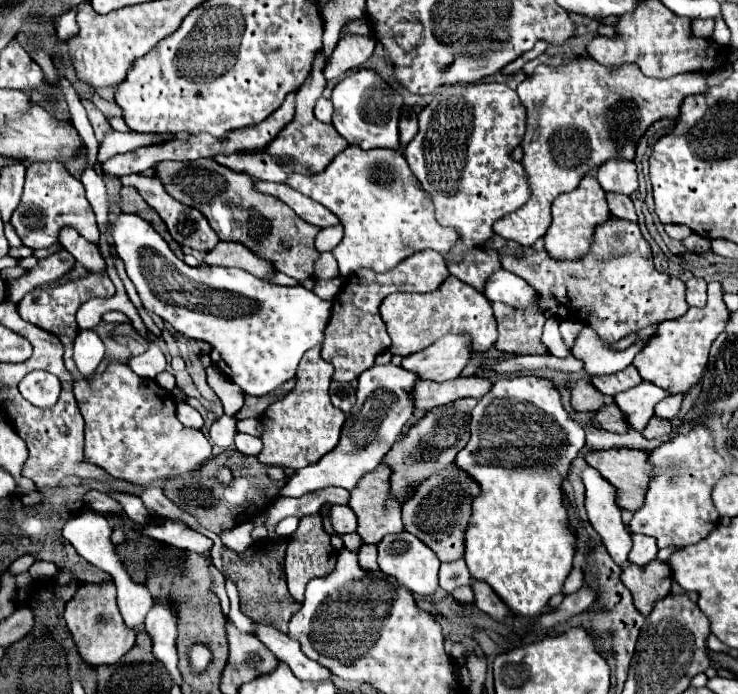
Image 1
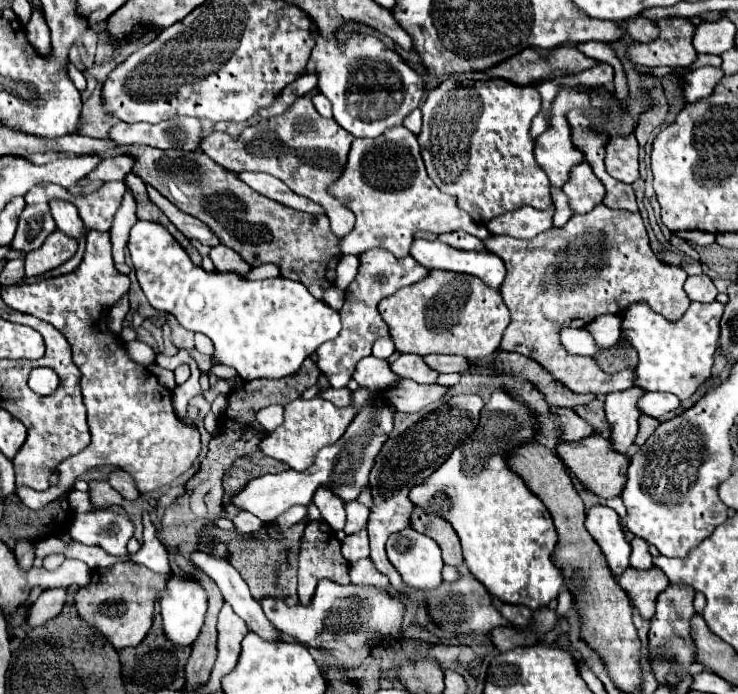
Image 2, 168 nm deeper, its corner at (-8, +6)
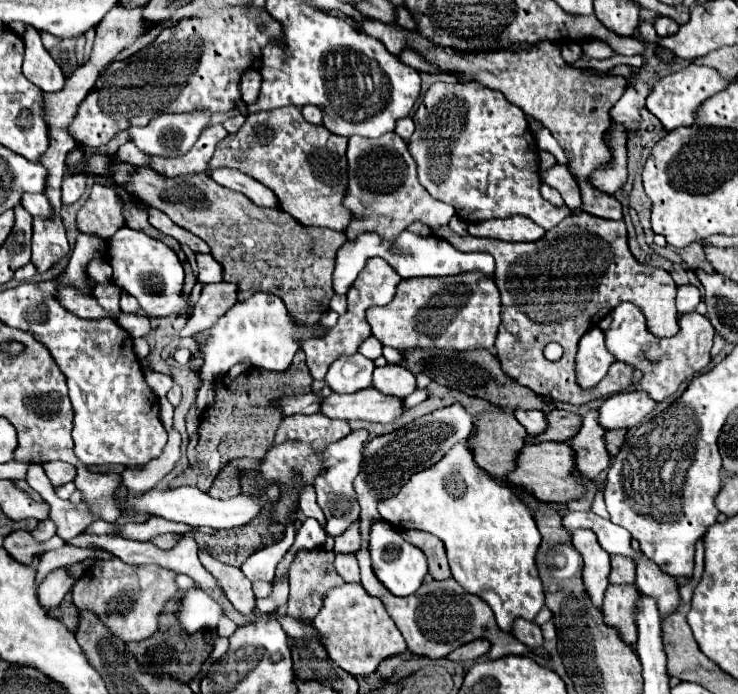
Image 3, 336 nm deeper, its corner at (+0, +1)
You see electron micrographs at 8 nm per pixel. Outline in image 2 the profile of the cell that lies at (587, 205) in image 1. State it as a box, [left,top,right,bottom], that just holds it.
[563,164,605,214]

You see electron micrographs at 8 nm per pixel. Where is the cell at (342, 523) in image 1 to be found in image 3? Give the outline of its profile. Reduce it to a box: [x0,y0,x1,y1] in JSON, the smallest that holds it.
[335,521,361,553]

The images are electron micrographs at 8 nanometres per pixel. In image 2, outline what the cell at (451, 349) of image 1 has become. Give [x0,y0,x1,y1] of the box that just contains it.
[391,354,437,384]

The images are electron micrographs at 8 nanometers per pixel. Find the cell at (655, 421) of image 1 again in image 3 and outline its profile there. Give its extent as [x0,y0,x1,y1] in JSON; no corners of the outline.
[605,429,627,457]

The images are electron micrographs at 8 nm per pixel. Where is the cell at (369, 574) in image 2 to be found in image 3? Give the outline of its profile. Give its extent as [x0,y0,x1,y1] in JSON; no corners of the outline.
[313,583,405,677]

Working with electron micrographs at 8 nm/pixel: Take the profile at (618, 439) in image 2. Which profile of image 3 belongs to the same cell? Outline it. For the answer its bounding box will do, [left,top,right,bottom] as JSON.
[571,409,611,479]

